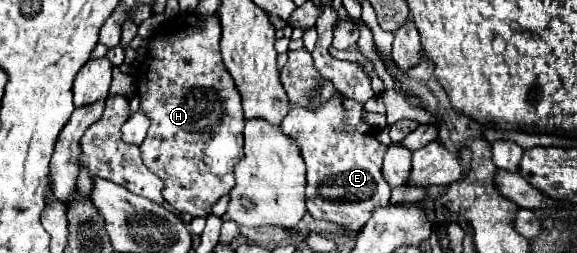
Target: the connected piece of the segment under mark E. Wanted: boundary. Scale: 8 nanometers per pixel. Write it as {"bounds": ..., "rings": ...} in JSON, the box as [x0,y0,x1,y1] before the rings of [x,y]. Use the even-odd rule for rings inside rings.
{"bounds":[280,94,390,236],"rings":[[[336,94],[318,110],[290,104],[290,112],[280,126],[282,132],[298,144],[306,162],[308,212],[312,218],[338,224],[348,236],[356,236],[370,218],[370,212],[386,206],[390,200],[390,186],[380,172],[386,146],[380,144],[360,120],[362,110],[364,106],[360,102]]]}

